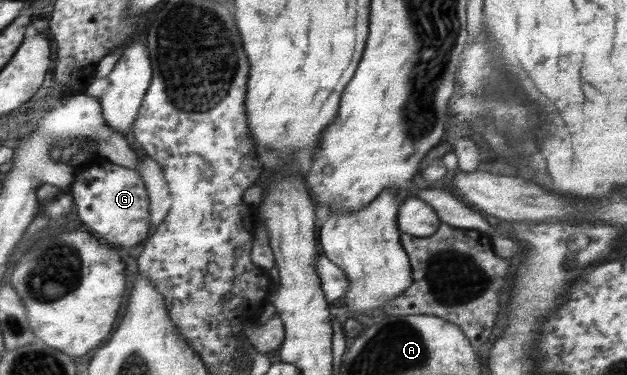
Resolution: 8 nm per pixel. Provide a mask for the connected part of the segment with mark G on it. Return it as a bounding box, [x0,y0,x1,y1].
[68,160,149,250]

